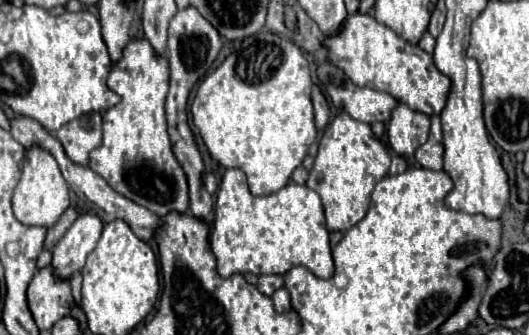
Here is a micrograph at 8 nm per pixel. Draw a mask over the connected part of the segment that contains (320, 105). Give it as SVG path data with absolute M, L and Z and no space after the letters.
M314 86L314 90L312 90L312 104L314 104L316 128L322 130L322 128L330 122L330 108L328 108L328 102L326 102L326 98L322 96L322 92L320 92L318 86Z

